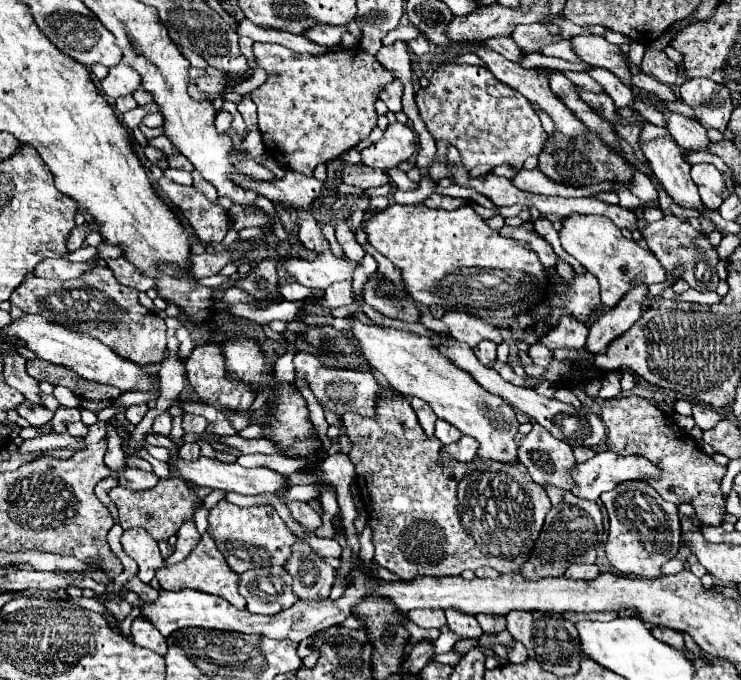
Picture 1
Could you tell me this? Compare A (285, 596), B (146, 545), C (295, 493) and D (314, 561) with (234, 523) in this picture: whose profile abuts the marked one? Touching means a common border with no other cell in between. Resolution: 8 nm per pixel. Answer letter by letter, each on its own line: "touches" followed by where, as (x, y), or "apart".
A: touches (261, 568)
B: apart
C: apart
D: touches (293, 552)

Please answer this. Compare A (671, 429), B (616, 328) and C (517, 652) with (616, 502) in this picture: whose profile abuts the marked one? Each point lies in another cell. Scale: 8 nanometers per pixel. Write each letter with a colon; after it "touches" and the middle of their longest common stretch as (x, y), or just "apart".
A: touches (660, 494)
B: apart
C: apart

